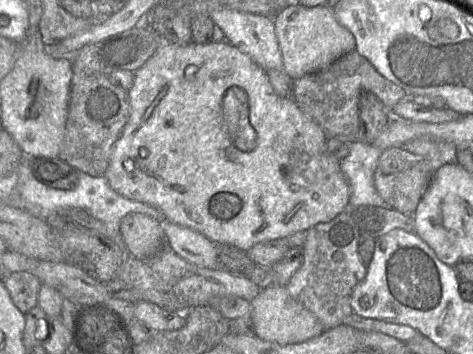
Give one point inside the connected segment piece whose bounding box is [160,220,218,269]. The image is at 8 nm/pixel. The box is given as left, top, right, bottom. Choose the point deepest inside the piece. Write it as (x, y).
(194, 247)

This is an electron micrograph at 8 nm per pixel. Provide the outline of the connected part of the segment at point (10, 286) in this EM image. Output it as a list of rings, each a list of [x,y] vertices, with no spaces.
[[[12,272],[3,283],[12,302],[23,314],[38,305],[41,282],[33,273]]]

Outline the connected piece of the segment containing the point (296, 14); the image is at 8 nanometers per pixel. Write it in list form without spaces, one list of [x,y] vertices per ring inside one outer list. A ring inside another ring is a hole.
[[[289,5],[273,16],[273,22],[283,57],[284,71],[291,79],[322,70],[341,56],[355,50],[355,37],[338,22],[331,7]]]

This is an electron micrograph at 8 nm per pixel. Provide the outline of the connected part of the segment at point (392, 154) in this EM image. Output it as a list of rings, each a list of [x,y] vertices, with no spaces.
[[[391,147],[384,150],[379,157],[374,172],[374,184],[379,195],[391,208],[405,215],[413,215],[436,170],[428,159],[403,147]]]

